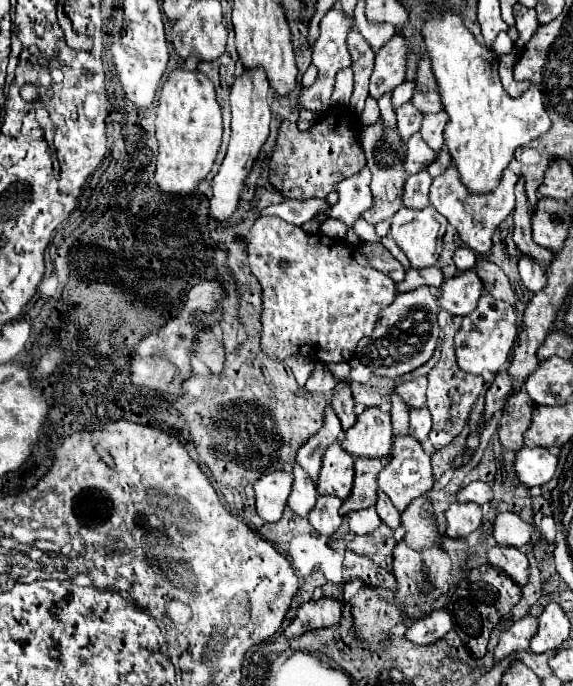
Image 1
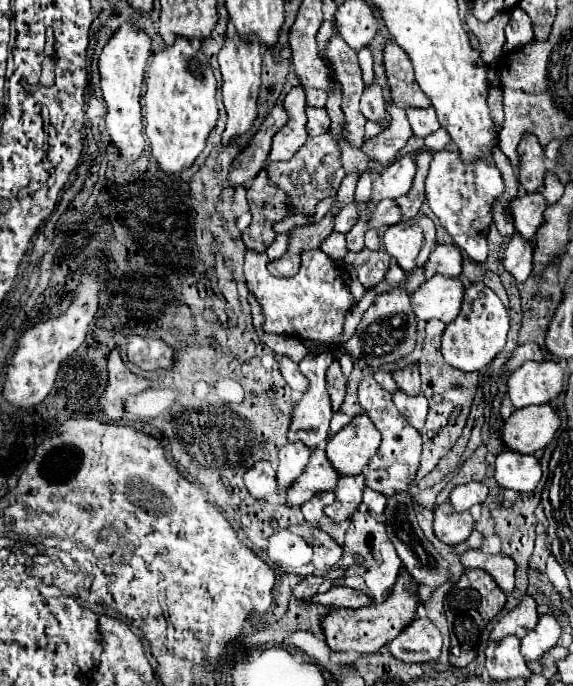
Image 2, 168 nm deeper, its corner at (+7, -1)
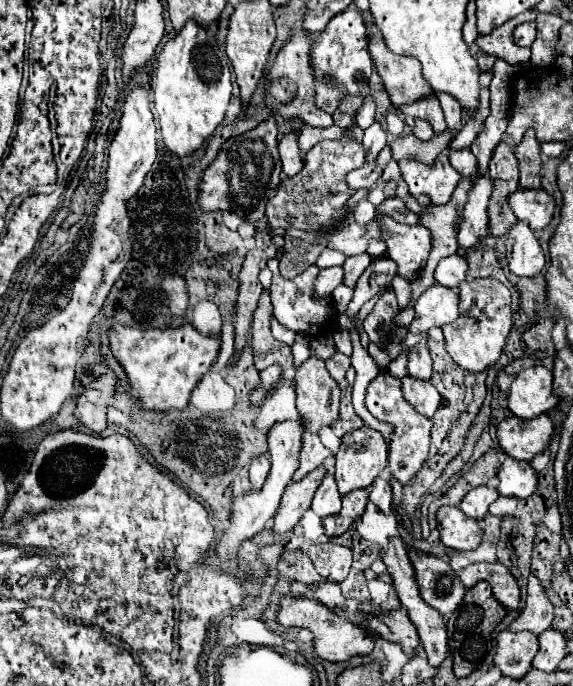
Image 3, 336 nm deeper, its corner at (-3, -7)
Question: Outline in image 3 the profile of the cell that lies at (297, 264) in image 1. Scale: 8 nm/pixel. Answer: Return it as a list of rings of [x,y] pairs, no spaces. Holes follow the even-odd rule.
[[[270,260],[268,268],[272,270],[272,286],[270,286],[270,298],[272,298],[272,306],[274,306],[274,318],[286,326],[288,330],[294,330],[298,334],[306,334],[306,336],[318,336],[324,330],[332,330],[332,326],[338,322],[338,310],[332,308],[332,294],[328,298],[314,298],[314,282],[318,278],[320,268],[318,266],[310,266],[306,272],[302,272],[300,276],[296,276],[294,280],[286,280],[280,276],[278,270],[278,260]]]

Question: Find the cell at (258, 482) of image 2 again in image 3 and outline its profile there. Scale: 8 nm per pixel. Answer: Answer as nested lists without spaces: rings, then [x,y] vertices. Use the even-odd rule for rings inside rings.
[[[258,456],[254,458],[254,462],[250,464],[250,482],[252,482],[252,488],[258,492],[262,488],[262,484],[266,482],[268,478],[268,472],[270,472],[270,462],[266,456]]]

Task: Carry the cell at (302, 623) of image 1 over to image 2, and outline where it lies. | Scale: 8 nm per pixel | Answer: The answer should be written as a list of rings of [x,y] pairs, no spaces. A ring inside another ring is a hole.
[[[330,588],[324,594],[316,594],[312,598],[316,604],[324,604],[326,608],[362,608],[366,604],[376,604],[376,600],[364,592],[358,592],[354,588]]]

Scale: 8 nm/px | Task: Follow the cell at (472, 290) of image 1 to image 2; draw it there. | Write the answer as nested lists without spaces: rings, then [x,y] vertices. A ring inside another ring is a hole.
[[[436,274],[410,296],[410,302],[414,304],[416,320],[438,318],[448,324],[450,320],[454,320],[454,316],[458,316],[462,296],[464,284],[460,282],[460,278]]]

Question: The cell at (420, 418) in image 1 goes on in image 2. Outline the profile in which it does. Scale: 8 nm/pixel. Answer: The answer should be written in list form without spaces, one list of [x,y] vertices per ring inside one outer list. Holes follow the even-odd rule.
[[[400,388],[392,394],[394,404],[398,406],[398,410],[402,412],[402,416],[406,416],[406,420],[416,428],[422,430],[426,416],[428,416],[428,400],[418,394],[418,396],[408,396],[406,392],[400,392]]]

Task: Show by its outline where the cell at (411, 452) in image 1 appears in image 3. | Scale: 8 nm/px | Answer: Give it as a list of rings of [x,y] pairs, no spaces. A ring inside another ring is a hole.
[[[380,372],[368,386],[366,390],[366,408],[374,418],[380,422],[386,422],[394,428],[390,436],[390,454],[388,454],[388,472],[392,478],[396,478],[400,484],[410,482],[416,472],[424,466],[428,458],[428,446],[430,446],[430,428],[432,420],[424,418],[422,414],[416,414],[408,402],[404,402],[402,390],[400,390],[400,380],[392,378],[388,372]]]

